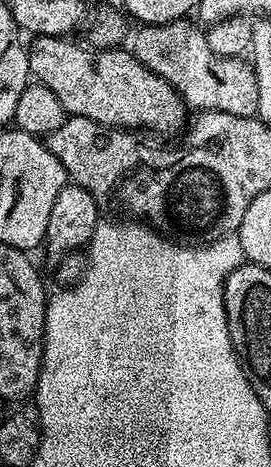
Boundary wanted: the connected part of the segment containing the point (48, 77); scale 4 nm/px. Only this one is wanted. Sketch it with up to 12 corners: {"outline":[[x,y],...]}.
{"outline":[[33,36],[31,79],[68,116],[176,132],[184,99],[120,46]]}

